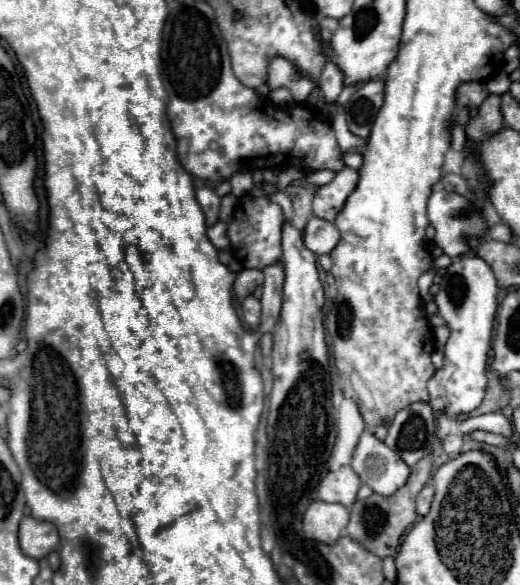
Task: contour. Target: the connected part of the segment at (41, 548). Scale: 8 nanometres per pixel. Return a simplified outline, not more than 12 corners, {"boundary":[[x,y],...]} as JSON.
{"boundary":[[24,517],[20,547],[32,559],[58,549],[48,521]]}

